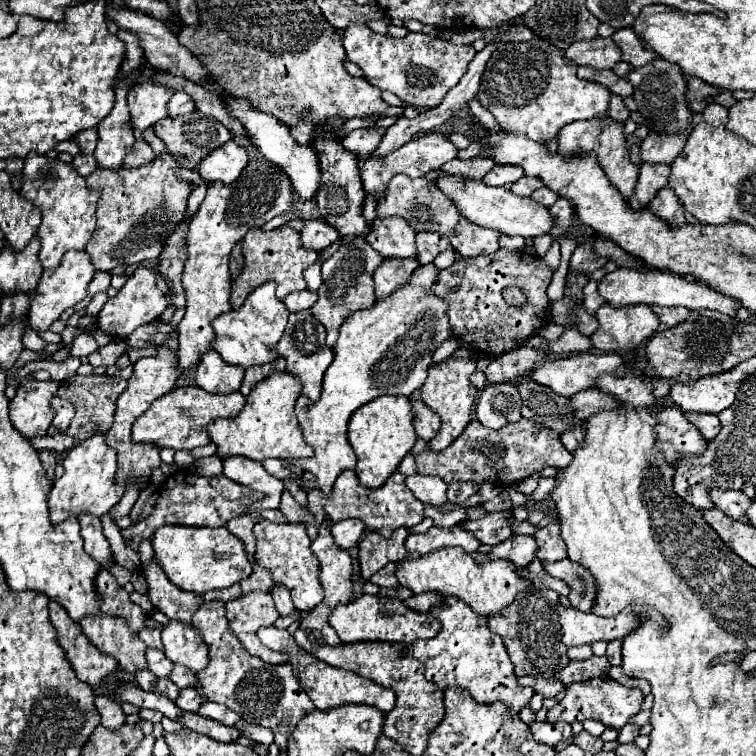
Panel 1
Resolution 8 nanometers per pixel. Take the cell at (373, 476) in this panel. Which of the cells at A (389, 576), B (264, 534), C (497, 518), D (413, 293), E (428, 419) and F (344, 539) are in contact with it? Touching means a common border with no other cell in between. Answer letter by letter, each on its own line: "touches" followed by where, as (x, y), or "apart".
A: apart
B: apart
C: apart
D: touches (355, 411)
E: touches (414, 420)
F: apart

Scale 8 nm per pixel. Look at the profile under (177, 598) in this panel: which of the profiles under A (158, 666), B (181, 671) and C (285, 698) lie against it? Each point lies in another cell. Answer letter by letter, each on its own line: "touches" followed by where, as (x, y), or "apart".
A: apart
B: apart
C: touches (196, 611)

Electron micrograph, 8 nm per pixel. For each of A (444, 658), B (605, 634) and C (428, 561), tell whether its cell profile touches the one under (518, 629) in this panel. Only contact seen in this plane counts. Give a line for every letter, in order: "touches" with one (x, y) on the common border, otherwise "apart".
A: touches (505, 647)
B: touches (560, 627)
C: touches (510, 603)

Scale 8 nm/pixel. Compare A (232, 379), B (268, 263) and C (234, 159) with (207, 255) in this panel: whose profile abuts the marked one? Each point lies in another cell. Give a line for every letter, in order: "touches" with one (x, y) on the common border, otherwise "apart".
A: touches (201, 356)
B: touches (230, 295)
C: touches (233, 182)

